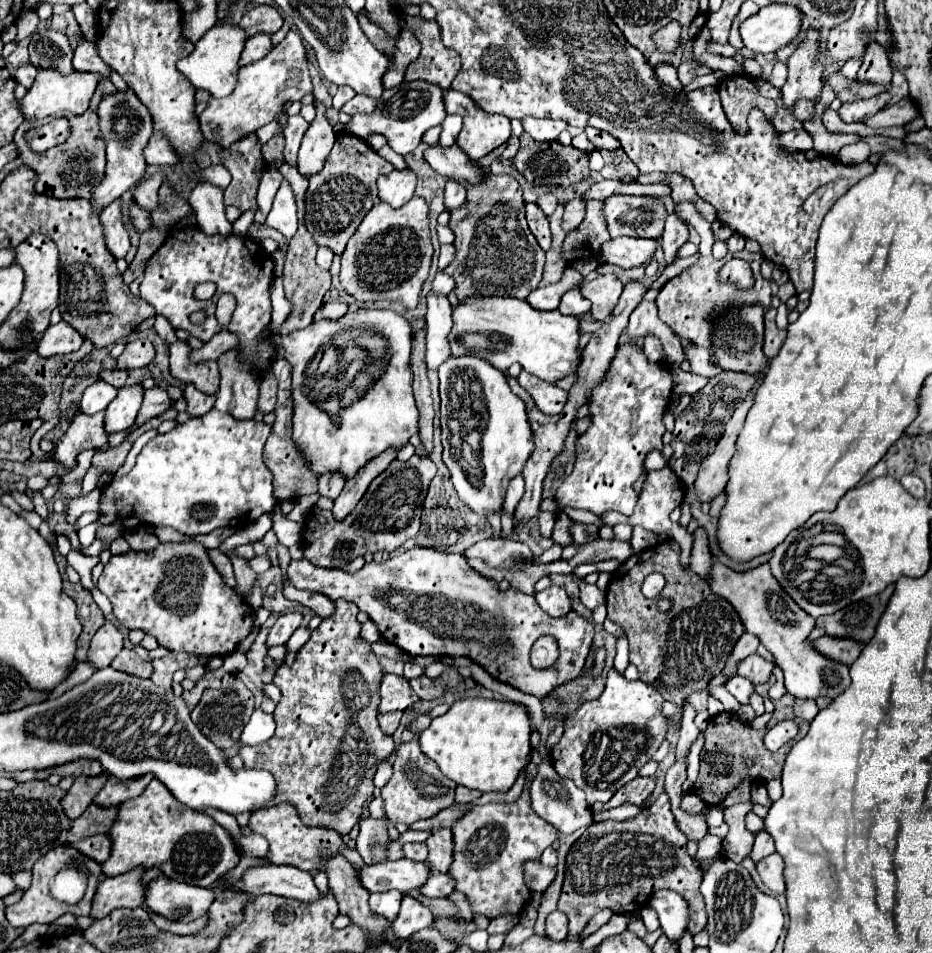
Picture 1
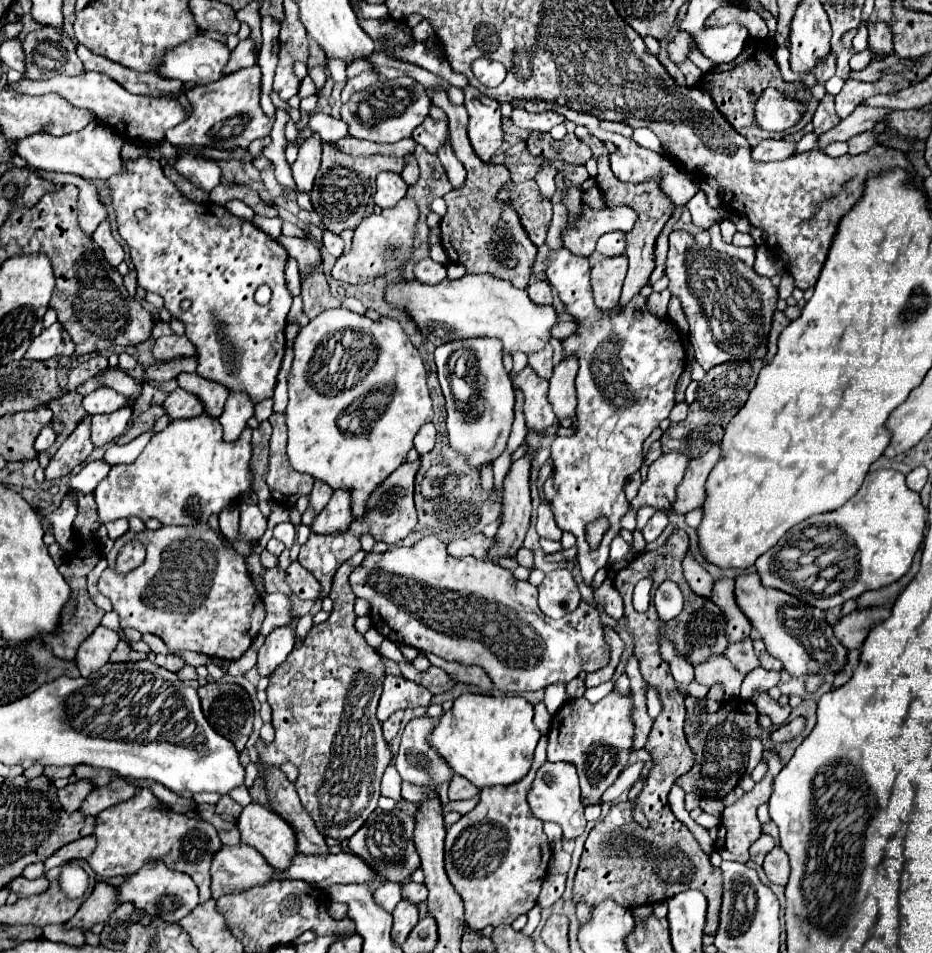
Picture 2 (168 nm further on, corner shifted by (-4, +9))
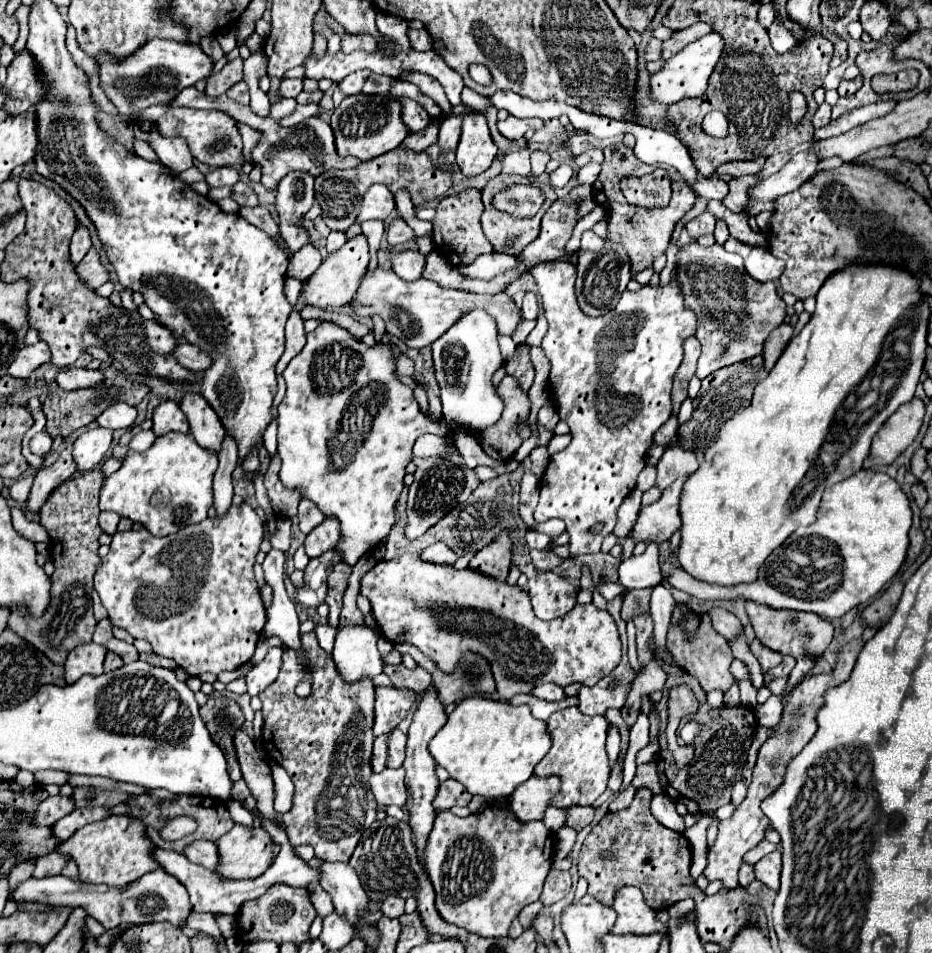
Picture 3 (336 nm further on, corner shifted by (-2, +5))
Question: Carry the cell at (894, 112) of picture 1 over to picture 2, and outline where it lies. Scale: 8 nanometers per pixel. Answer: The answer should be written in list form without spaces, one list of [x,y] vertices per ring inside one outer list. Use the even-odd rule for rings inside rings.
[[[858,105],[846,119],[840,121],[838,127],[834,127],[832,131],[824,133],[820,137],[820,149],[826,147],[832,141],[848,141],[850,137],[862,133],[862,131],[870,131],[878,121],[884,121],[892,111],[890,109],[876,109],[870,105]]]

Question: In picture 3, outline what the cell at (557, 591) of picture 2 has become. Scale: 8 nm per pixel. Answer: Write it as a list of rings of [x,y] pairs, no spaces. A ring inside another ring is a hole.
[[[538,573],[528,579],[528,595],[534,607],[534,613],[544,619],[564,617],[574,605],[578,589],[562,575],[556,573]]]

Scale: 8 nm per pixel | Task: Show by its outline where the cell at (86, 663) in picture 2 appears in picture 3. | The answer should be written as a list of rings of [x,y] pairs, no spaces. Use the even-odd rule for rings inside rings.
[[[86,643],[86,645],[80,645],[78,649],[72,649],[64,663],[66,683],[68,685],[76,683],[82,675],[102,675],[104,657],[106,657],[106,649],[96,643]]]

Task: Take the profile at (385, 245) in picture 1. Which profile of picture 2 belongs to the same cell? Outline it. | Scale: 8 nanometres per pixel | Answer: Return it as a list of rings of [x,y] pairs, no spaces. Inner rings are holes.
[[[404,197],[396,207],[382,209],[366,217],[354,231],[354,243],[352,251],[348,255],[340,255],[332,277],[342,283],[368,283],[376,277],[388,275],[390,271],[396,271],[404,267],[406,261],[412,259],[414,253],[414,239],[416,239],[416,223],[420,217],[420,209],[416,199]]]

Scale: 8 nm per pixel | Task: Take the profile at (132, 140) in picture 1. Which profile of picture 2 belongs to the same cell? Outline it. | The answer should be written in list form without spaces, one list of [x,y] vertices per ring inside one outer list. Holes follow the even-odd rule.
[[[17,154],[12,155],[12,164],[14,166],[32,169],[32,171],[36,171],[41,177],[44,177],[44,179],[55,185],[58,183],[74,184],[80,189],[80,199],[78,199],[78,221],[80,221],[82,229],[84,229],[88,235],[92,235],[94,229],[96,229],[96,225],[98,225],[100,221],[106,219],[106,215],[108,215],[106,205],[102,203],[100,191],[96,189],[96,185],[94,185],[92,181],[88,181],[88,179],[84,179],[84,177],[78,177],[76,174],[47,172],[34,169],[34,167],[30,167],[20,156],[17,162],[15,160],[15,155]]]

